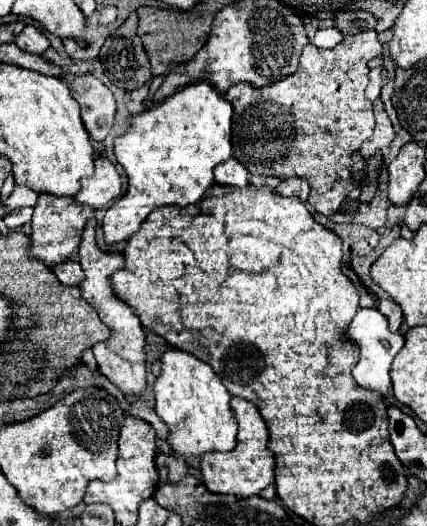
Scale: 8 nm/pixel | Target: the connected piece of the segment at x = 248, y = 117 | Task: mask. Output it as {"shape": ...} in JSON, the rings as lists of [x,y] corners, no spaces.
{"shape":[[[362,31],[358,35],[346,35],[342,43],[338,43],[334,49],[318,49],[314,45],[306,45],[304,51],[302,51],[302,57],[300,57],[300,65],[298,65],[298,71],[290,77],[286,77],[284,81],[278,81],[276,85],[270,85],[270,87],[262,87],[262,89],[254,89],[252,85],[248,83],[238,83],[234,85],[232,89],[226,91],[226,101],[232,103],[234,107],[234,117],[232,117],[232,149],[234,149],[234,157],[252,173],[252,175],[264,175],[264,177],[280,177],[280,179],[288,179],[288,177],[300,177],[304,181],[308,181],[310,185],[310,199],[308,203],[316,209],[316,213],[320,215],[326,215],[326,217],[332,217],[342,201],[350,195],[350,191],[356,187],[356,181],[352,179],[352,171],[350,171],[350,163],[352,163],[352,153],[356,153],[360,149],[360,145],[372,137],[372,131],[374,131],[374,113],[372,113],[372,103],[366,101],[366,87],[368,87],[368,63],[372,59],[376,59],[378,55],[382,55],[384,47],[382,43],[376,39],[376,31]]]}

